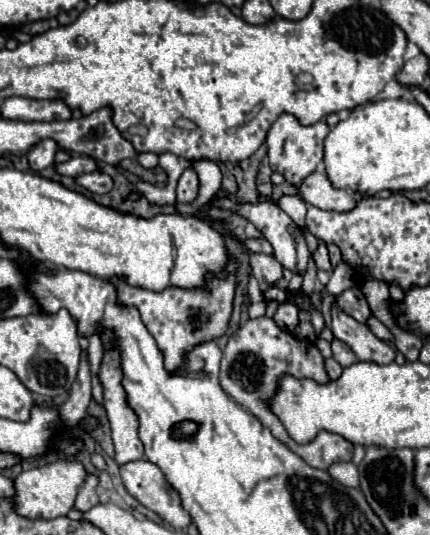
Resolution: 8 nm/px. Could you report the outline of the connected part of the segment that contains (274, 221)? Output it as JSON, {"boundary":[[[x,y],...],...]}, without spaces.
{"boundary":[[[218,192],[218,202],[216,202],[220,208],[224,210],[232,210],[232,212],[238,212],[242,214],[244,218],[252,220],[256,224],[256,228],[264,234],[264,238],[272,244],[274,248],[274,258],[284,266],[288,268],[290,272],[298,272],[298,274],[306,274],[306,268],[308,268],[308,262],[310,262],[310,250],[306,246],[306,240],[300,232],[300,228],[296,228],[296,224],[290,220],[290,216],[283,210],[280,210],[276,204],[272,202],[260,202],[260,204],[244,204],[244,206],[238,206],[232,198],[228,198],[226,194]]]}

